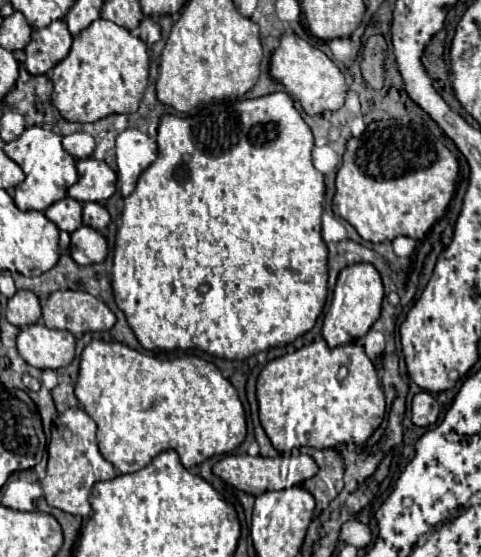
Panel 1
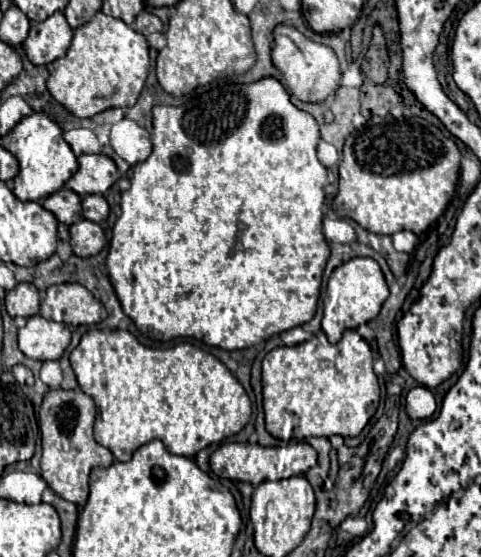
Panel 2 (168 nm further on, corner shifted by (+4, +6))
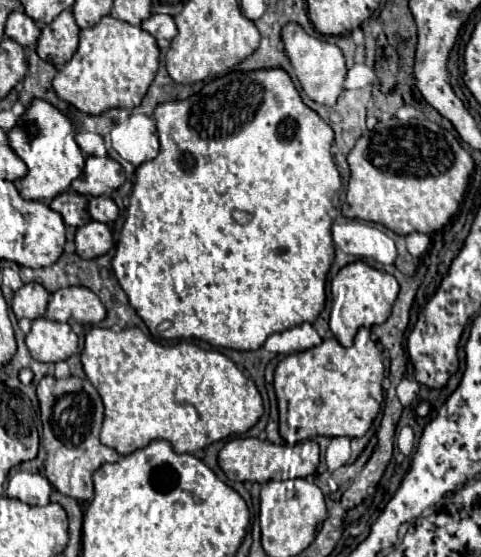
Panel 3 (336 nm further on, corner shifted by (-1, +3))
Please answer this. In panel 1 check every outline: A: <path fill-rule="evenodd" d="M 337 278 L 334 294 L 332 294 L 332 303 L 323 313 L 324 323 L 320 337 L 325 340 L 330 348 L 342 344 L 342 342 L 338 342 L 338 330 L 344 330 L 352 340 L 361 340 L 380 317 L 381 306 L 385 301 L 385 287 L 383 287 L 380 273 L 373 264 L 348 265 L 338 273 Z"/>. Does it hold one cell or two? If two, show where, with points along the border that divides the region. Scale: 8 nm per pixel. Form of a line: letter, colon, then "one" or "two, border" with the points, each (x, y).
A: one

